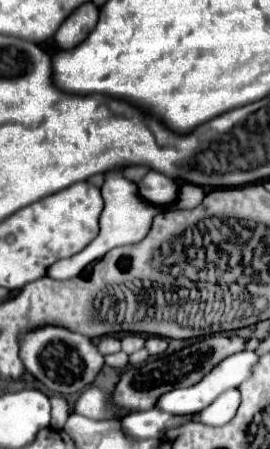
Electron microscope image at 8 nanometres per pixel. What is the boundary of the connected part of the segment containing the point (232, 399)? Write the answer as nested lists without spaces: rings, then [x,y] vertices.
[[[229,389],[221,393],[209,407],[205,407],[201,413],[197,413],[197,421],[203,421],[207,425],[225,425],[235,417],[235,411],[239,407],[239,391]]]

